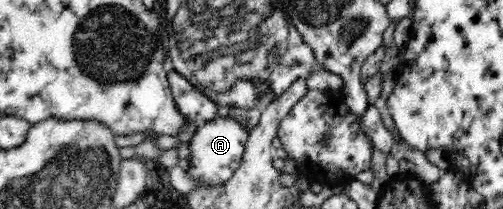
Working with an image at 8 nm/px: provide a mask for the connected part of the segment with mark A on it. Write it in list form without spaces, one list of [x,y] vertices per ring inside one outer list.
[[[216,117],[210,122],[200,123],[188,146],[188,168],[184,170],[186,177],[194,181],[198,187],[221,187],[241,166],[249,132],[234,118]]]

